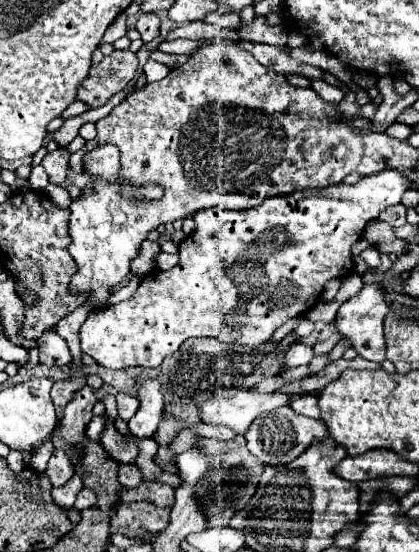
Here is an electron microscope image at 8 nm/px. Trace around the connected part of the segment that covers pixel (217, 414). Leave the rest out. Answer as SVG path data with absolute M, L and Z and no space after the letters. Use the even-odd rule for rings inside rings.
M238 390L234 396L216 394L208 402L204 402L198 410L198 418L204 424L226 426L236 434L244 434L248 432L256 416L270 412L278 406L288 406L288 402L290 402L288 394L278 392L256 394L248 390Z

